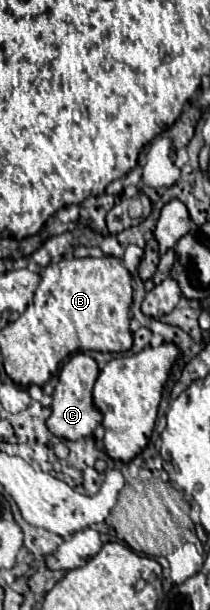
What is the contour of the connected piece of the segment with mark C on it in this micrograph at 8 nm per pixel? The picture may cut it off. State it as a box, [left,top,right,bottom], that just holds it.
[46,353,102,441]

